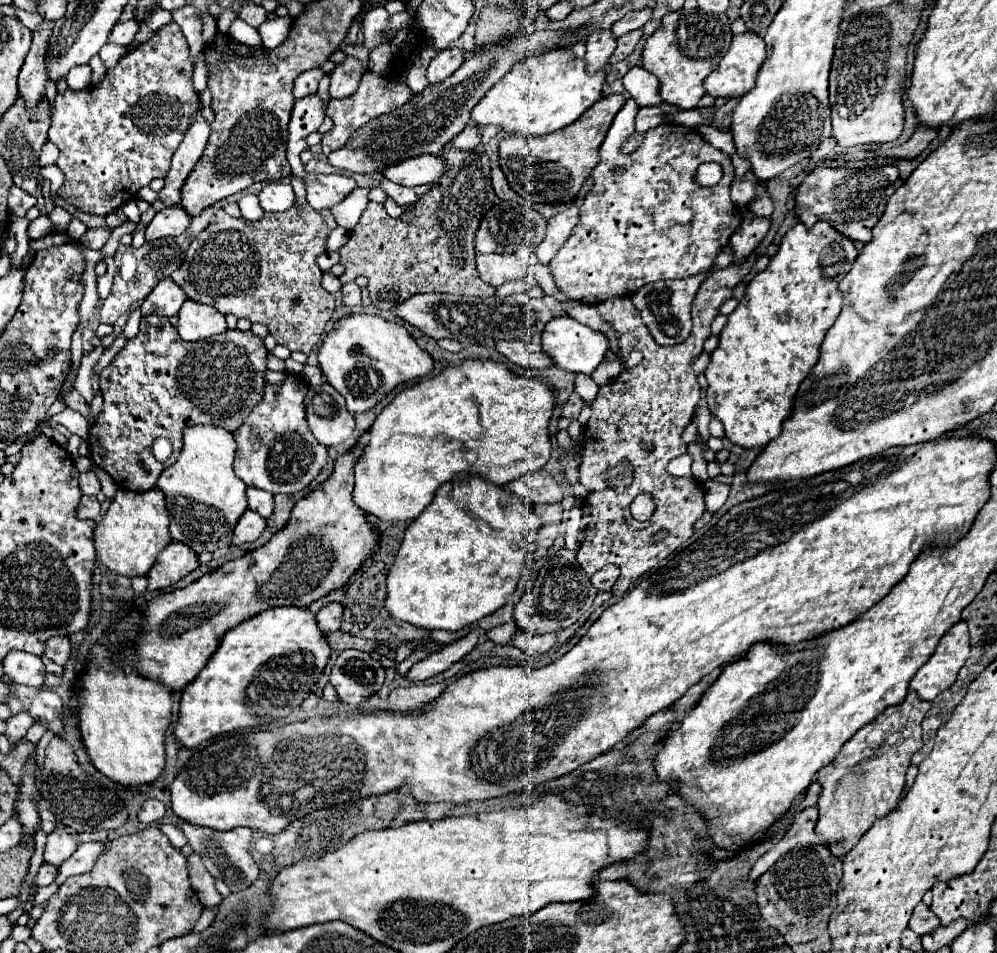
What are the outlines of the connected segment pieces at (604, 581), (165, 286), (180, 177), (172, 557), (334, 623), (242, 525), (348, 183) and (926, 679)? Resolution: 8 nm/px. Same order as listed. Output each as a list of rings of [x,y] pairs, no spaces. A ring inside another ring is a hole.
[[[607,565],[603,569],[599,569],[593,577],[591,577],[591,583],[599,589],[599,591],[611,591],[613,583],[617,581],[619,577],[619,567],[617,565]]]
[[[163,279],[157,283],[157,287],[149,293],[149,297],[141,305],[143,315],[161,315],[161,317],[171,317],[177,315],[183,301],[187,299],[185,291],[173,281],[173,279]]]
[[[199,103],[199,109],[195,113],[195,117],[191,119],[189,129],[187,129],[179,149],[175,151],[175,157],[171,161],[171,169],[167,171],[167,177],[165,177],[165,187],[159,193],[153,193],[151,189],[141,189],[137,193],[137,197],[145,199],[149,203],[153,203],[155,199],[161,199],[167,207],[177,205],[179,203],[179,189],[181,189],[183,181],[187,179],[187,175],[193,171],[199,157],[203,155],[209,133],[211,133],[211,125],[203,117],[203,105]]]
[[[169,543],[163,553],[159,553],[155,565],[149,571],[149,591],[155,589],[165,589],[173,583],[177,583],[179,579],[183,579],[185,575],[189,575],[191,571],[195,571],[199,567],[199,559],[197,553],[191,551],[187,545],[181,543]]]
[[[327,603],[317,613],[317,623],[321,631],[337,631],[341,625],[341,613],[343,613],[343,607],[339,607],[339,603]]]
[[[247,509],[247,511],[243,513],[243,517],[239,519],[235,531],[233,531],[233,545],[243,545],[243,543],[247,543],[247,541],[259,539],[261,533],[265,531],[265,527],[267,527],[265,519],[263,519],[259,513]]]
[[[307,173],[307,201],[313,209],[331,209],[341,203],[355,187],[355,179],[347,175],[319,175]]]
[[[959,621],[955,623],[945,635],[943,639],[939,641],[935,653],[931,655],[931,659],[915,673],[915,677],[911,679],[911,689],[925,701],[933,701],[941,691],[945,691],[947,687],[951,687],[957,679],[957,673],[959,669],[963,667],[963,663],[967,661],[969,657],[969,629],[967,629],[967,623],[965,621]]]

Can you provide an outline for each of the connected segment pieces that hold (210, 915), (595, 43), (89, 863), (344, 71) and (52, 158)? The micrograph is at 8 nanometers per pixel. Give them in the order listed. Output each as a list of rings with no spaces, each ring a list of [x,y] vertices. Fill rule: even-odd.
[[[219,906],[205,907],[203,909],[202,916],[196,922],[192,933],[199,933],[205,930],[213,922],[215,916],[217,915]]]
[[[611,29],[607,31],[595,31],[591,37],[587,37],[587,73],[597,71],[609,71],[609,57],[615,51],[615,37],[611,35]]]
[[[81,843],[81,845],[77,847],[75,855],[73,855],[71,859],[67,859],[67,861],[59,867],[59,873],[57,873],[57,877],[55,877],[53,883],[63,885],[69,877],[91,871],[101,851],[103,851],[103,845],[101,845],[101,843]]]
[[[355,57],[345,59],[341,65],[335,67],[331,73],[331,87],[329,87],[329,97],[331,99],[345,99],[351,97],[359,85],[359,79],[363,75],[361,63]]]
[[[47,141],[47,143],[43,145],[43,149],[41,149],[39,165],[41,165],[41,167],[47,167],[47,165],[55,165],[55,161],[57,161],[57,147],[55,147],[51,141]]]

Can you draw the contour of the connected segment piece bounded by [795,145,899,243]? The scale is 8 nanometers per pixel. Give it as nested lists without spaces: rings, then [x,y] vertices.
[[[863,145],[859,167],[837,171],[817,167],[801,181],[795,197],[797,215],[807,227],[817,223],[819,219],[825,219],[851,241],[867,243],[871,227],[879,221],[889,197],[895,193],[897,181],[899,181],[897,167],[891,163],[885,165],[883,159],[877,161],[877,145]]]

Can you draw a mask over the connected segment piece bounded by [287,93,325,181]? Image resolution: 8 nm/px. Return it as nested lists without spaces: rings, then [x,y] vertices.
[[[311,93],[311,97],[303,97],[295,101],[291,121],[289,121],[289,141],[287,141],[287,161],[293,169],[293,177],[305,181],[305,169],[299,159],[299,153],[307,149],[305,137],[319,129],[325,119],[323,99],[319,93]]]

